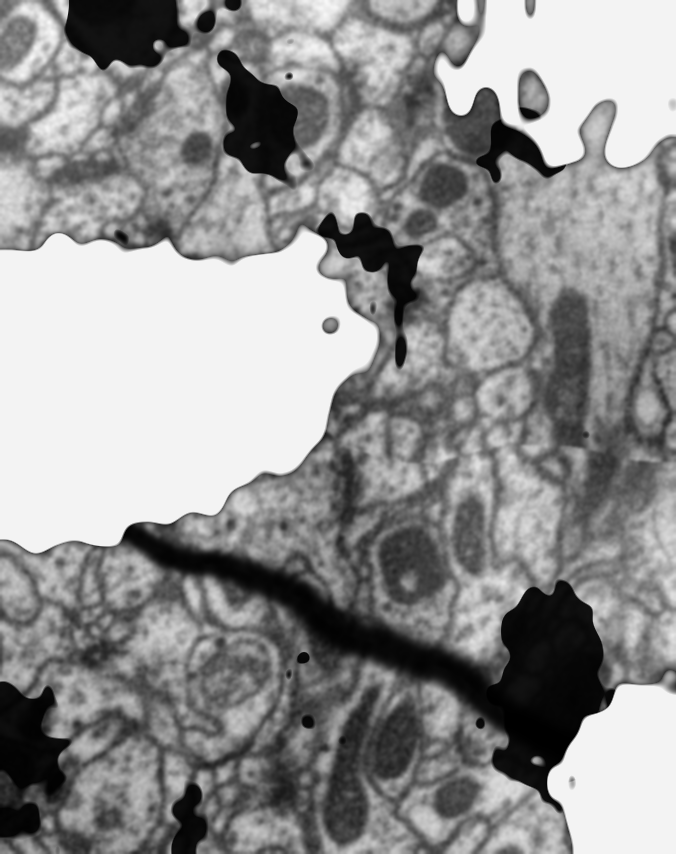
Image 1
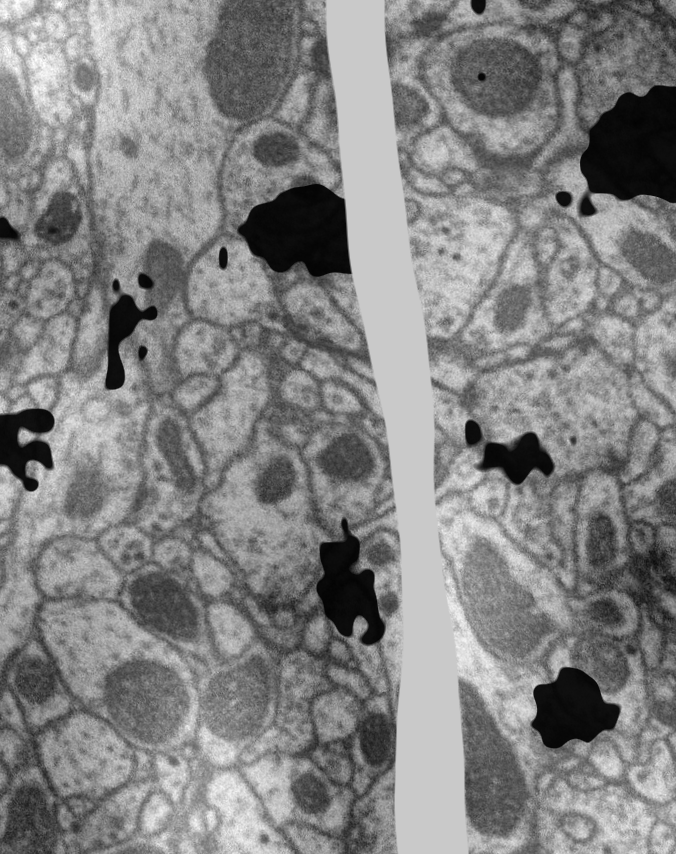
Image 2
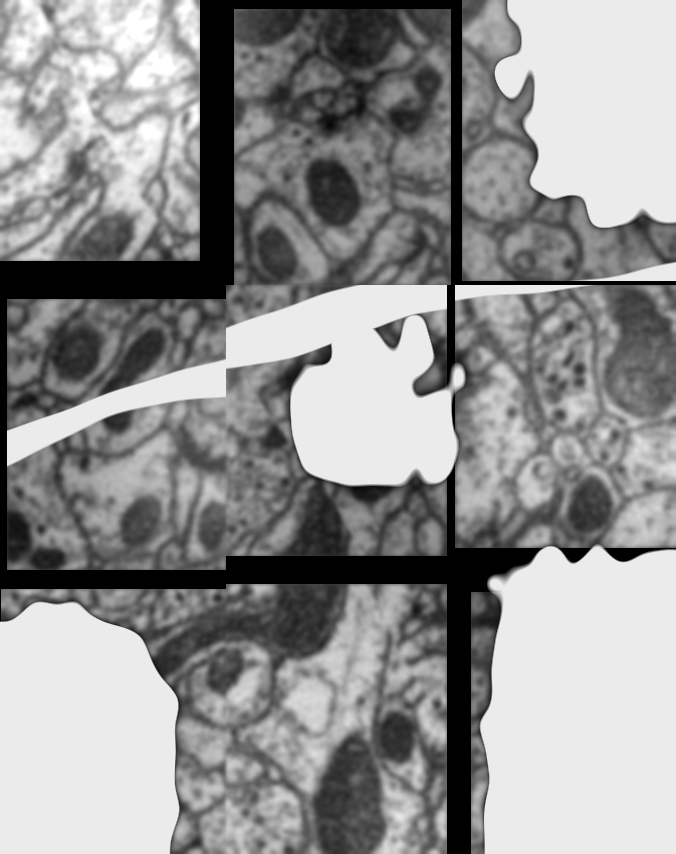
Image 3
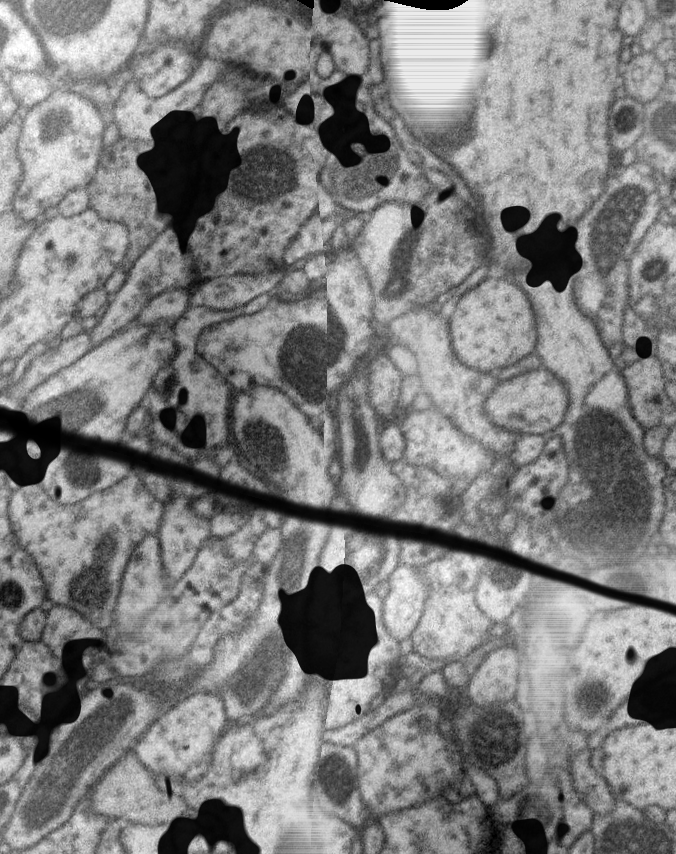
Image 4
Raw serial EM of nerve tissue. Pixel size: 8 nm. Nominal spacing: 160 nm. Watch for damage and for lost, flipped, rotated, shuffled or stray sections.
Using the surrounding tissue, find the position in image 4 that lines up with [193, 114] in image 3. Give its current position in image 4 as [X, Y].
[213, 309]

